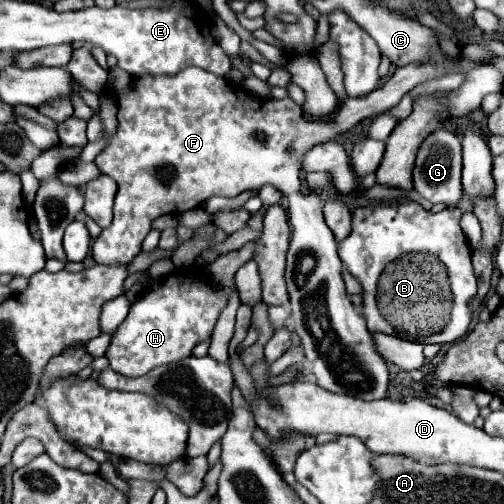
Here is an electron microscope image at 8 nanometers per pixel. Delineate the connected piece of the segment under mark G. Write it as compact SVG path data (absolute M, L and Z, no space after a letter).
M438 128L432 132L418 150L414 166L414 190L432 204L456 206L462 196L462 144L454 132Z

